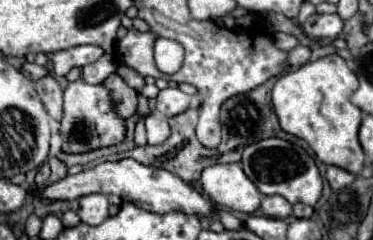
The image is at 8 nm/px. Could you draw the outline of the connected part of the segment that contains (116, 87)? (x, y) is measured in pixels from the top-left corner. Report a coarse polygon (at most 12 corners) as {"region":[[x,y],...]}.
{"region":[[116,73],[104,81],[124,119],[134,115],[138,93]]}

